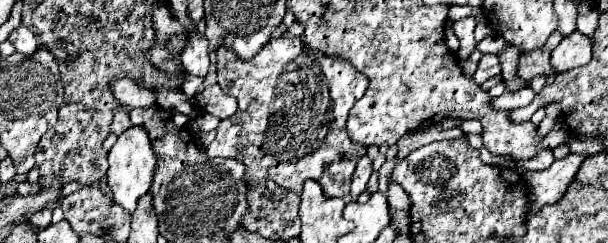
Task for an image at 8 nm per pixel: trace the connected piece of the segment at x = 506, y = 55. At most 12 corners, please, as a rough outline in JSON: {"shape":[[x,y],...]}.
{"shape":[[508,44],[500,54],[504,84],[518,90],[524,84],[516,80],[520,50]]}

